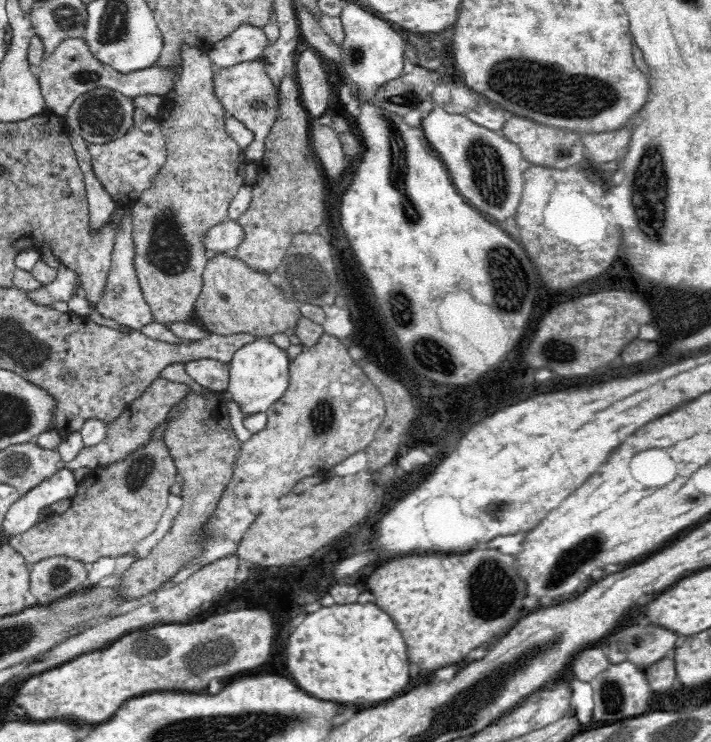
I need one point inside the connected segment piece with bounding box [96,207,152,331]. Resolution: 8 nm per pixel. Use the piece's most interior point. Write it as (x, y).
(123, 301)

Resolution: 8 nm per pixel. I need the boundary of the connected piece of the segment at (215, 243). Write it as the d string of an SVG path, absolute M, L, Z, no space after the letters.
M229 219L228 221L216 224L204 236L204 245L206 245L208 251L233 253L238 249L239 244L242 244L245 236L246 233L238 225L238 220Z

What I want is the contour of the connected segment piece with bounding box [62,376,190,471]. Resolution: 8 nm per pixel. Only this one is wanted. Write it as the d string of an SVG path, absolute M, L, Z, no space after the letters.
M159 376L136 400L128 404L112 422L106 423L106 434L101 443L80 449L80 452L77 452L77 455L70 462L62 464L63 468L71 471L82 467L95 469L96 467L107 467L112 463L126 459L150 441L150 436L154 436L155 430L164 423L171 406L182 400L188 394L188 390L190 390L188 385Z

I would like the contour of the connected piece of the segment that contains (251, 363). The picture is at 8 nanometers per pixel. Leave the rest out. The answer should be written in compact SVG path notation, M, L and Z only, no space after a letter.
M260 337L234 353L229 362L229 384L227 391L242 413L245 428L257 433L265 428L267 410L286 392L289 383L289 364L285 350L268 337Z

